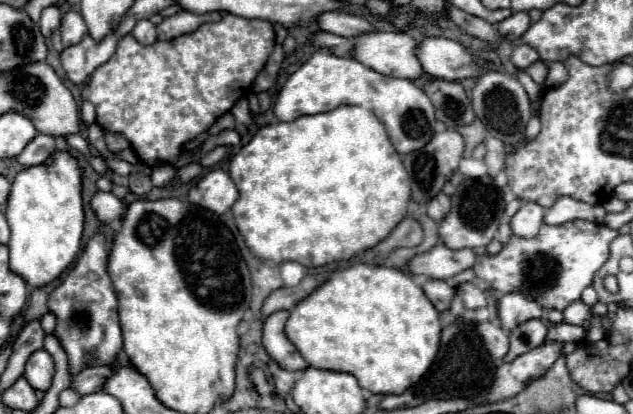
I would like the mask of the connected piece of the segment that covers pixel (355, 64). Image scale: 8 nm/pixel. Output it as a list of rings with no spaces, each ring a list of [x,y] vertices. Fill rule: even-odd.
[[[326,50],[314,52],[282,86],[276,104],[274,114],[282,122],[296,120],[304,114],[320,114],[330,112],[338,106],[364,106],[370,108],[386,126],[386,132],[394,144],[394,148],[400,154],[408,154],[414,150],[420,150],[430,142],[434,134],[434,106],[430,98],[410,80],[400,80],[392,76],[384,76],[372,68],[366,68],[356,58],[340,58]]]

